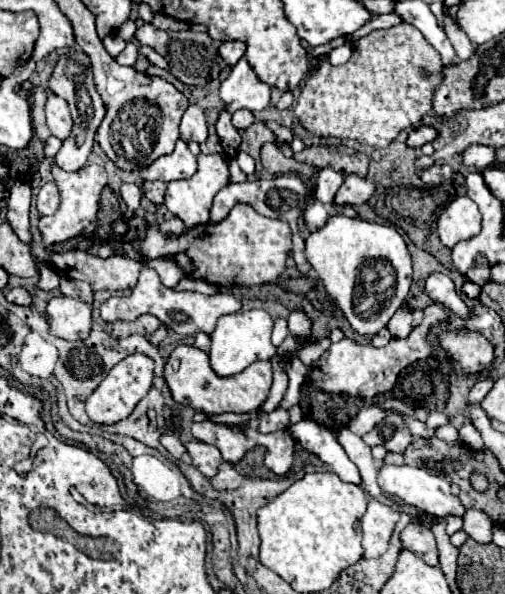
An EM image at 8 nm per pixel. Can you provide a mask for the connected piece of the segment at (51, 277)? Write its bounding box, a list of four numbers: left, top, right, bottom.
[37,261,59,289]

